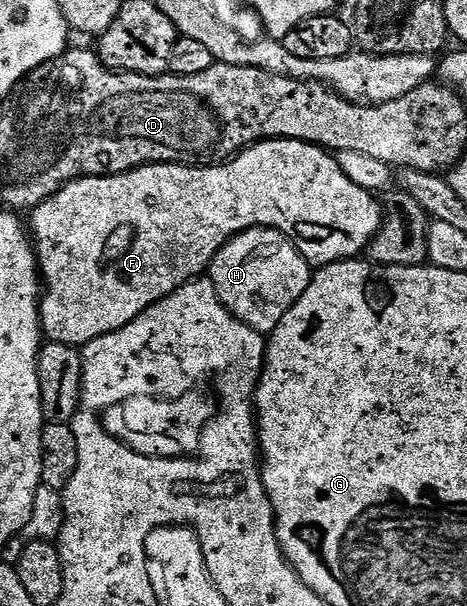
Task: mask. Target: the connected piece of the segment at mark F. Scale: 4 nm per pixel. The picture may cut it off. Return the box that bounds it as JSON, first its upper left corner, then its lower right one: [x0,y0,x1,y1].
[30,138,382,348]

